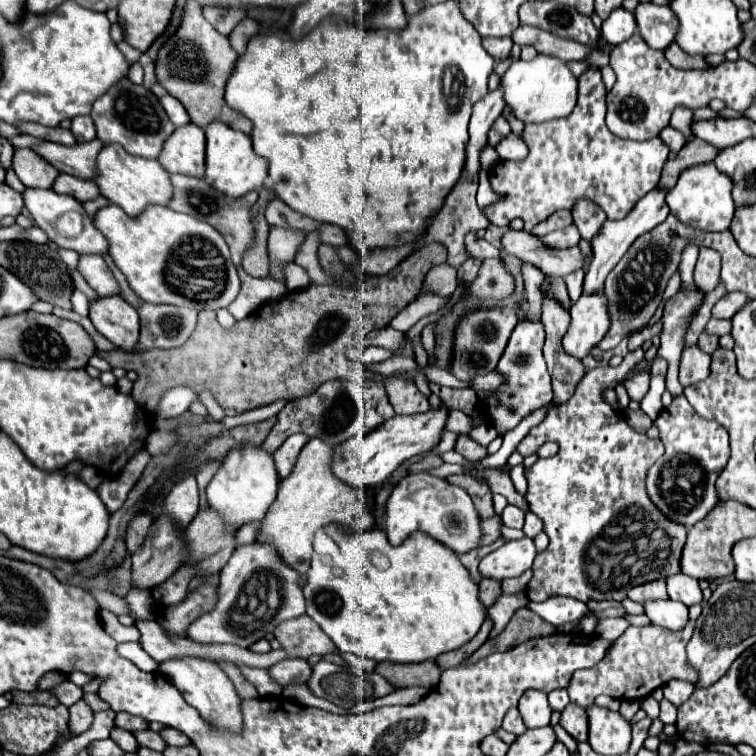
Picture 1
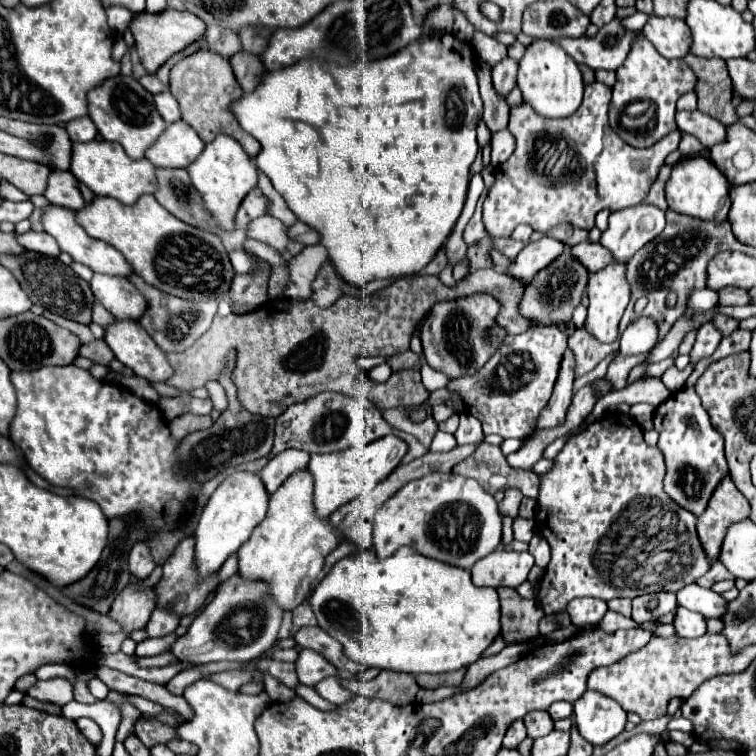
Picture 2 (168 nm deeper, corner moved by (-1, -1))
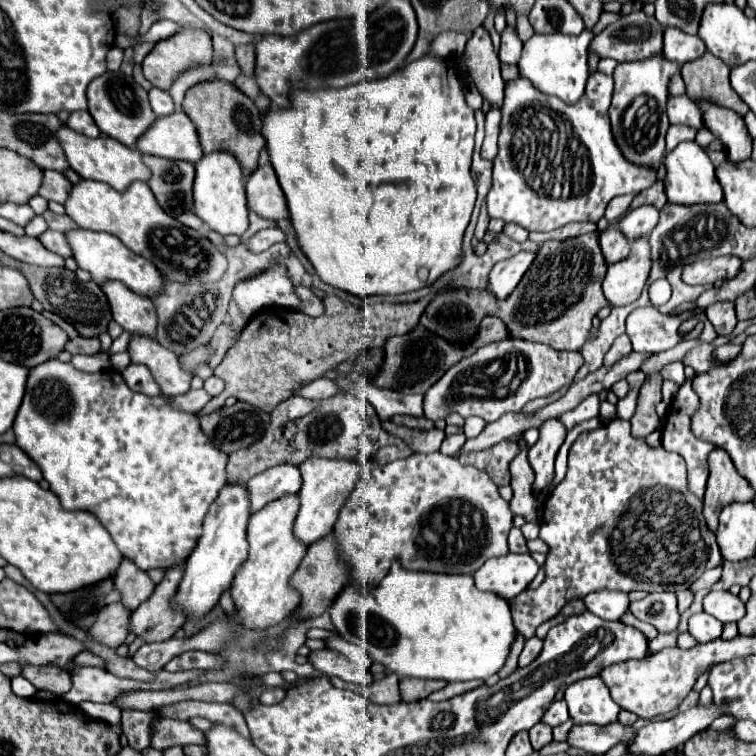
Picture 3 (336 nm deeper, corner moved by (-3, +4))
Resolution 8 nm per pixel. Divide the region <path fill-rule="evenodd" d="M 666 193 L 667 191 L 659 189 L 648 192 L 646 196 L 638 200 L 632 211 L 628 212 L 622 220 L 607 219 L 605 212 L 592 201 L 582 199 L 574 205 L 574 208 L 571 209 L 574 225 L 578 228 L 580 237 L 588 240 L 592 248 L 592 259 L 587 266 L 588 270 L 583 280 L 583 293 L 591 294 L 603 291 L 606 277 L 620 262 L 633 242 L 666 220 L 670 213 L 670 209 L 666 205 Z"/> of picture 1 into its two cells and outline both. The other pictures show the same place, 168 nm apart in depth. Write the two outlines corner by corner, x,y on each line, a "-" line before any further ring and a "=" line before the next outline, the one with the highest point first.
654,189
638,200
632,211
628,212
627,216
622,218
622,220
605,220
605,224
602,225
598,235
589,241
592,248
592,259
584,276
583,293
591,294
603,291
606,277
620,262
622,256
626,254
633,242
639,236
647,234
647,232
650,232
666,220
670,213
670,209
666,205
666,193
667,191
=
585,199
579,200
571,209
571,213
580,237
588,241
598,235
607,219
605,212
598,207
598,204

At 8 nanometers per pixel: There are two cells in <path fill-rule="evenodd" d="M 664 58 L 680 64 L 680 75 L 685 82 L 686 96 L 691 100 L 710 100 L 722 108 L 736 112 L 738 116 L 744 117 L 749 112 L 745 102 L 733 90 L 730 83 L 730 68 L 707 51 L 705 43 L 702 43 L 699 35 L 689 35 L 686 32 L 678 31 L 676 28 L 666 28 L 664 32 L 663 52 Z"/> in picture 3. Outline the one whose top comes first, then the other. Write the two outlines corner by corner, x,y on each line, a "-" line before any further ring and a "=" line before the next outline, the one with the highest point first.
666,28
664,32
663,52
664,58
680,64
693,62
707,52
705,43
702,43
699,35
689,35
686,32
678,31
676,28
=
709,51
697,60
683,64
680,75
685,82
686,96
695,103
710,100
741,117
749,112
749,107
731,87
730,68

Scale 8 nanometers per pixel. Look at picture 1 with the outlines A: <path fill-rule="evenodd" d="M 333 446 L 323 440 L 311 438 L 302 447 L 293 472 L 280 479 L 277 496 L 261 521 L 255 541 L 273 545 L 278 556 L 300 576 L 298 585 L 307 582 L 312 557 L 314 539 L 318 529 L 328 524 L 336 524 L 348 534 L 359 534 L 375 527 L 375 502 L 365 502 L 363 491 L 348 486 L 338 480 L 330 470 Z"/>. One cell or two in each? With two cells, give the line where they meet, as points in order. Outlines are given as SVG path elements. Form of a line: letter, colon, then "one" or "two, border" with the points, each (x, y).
A: one

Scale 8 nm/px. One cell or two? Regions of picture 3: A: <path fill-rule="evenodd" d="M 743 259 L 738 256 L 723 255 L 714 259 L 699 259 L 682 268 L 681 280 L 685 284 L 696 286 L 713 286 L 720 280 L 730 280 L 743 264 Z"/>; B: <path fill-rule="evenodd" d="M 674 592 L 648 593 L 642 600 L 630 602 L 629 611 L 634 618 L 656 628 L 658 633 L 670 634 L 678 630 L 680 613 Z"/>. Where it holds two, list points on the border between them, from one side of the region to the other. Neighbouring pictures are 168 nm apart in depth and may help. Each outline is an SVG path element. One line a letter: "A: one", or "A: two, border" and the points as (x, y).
A: one
B: one

